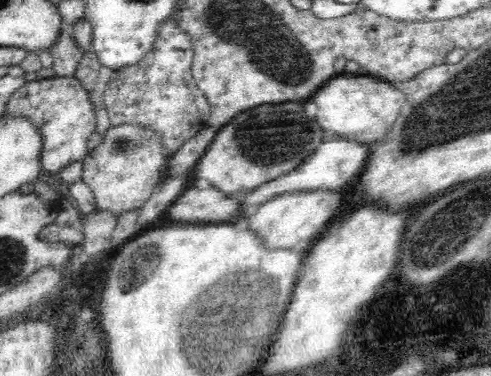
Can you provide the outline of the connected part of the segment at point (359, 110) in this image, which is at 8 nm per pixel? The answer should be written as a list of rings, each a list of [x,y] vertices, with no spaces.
[[[358,73],[333,75],[312,95],[318,107],[315,120],[328,134],[357,140],[357,143],[375,146],[380,142],[398,118],[406,102],[405,94],[388,81]]]

